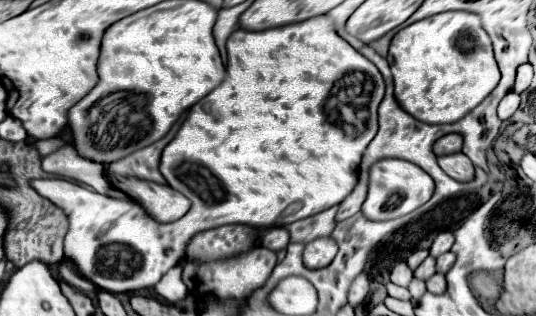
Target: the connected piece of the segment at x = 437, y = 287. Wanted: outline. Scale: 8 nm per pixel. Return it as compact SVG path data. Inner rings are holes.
M434 274L426 280L426 290L432 294L442 294L446 290L446 280L444 274Z

